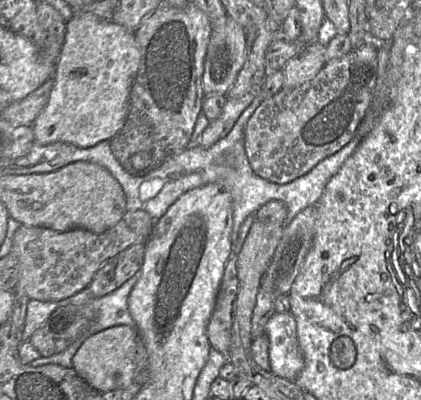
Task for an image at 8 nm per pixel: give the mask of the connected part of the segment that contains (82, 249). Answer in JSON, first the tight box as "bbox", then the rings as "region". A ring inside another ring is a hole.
{"bbox":[10,210,154,301],"region":[[[127,210],[116,225],[102,233],[82,228],[61,232],[21,225],[14,234],[10,251],[20,265],[20,279],[14,291],[39,301],[59,301],[73,296],[89,286],[95,273],[108,259],[133,244],[145,242],[154,222],[144,210]]]}

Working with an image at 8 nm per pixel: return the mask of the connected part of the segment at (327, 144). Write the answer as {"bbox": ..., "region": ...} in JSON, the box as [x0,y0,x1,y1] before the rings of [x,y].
{"bbox":[244,42,377,184],"region":[[[366,42],[360,48],[351,50],[343,57],[334,59],[326,63],[313,79],[292,89],[281,89],[277,94],[263,101],[262,104],[256,109],[252,117],[249,119],[245,128],[244,135],[245,153],[253,172],[259,177],[270,182],[277,184],[286,184],[305,175],[321,160],[334,154],[335,152],[343,148],[345,145],[347,145],[355,135],[355,132],[361,120],[366,115],[366,112],[371,107],[371,104],[374,100],[375,88],[377,83],[377,62],[377,44],[374,42]]]}

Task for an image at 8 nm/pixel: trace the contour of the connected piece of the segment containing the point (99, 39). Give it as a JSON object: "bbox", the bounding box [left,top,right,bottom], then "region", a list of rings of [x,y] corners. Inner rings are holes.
{"bbox":[31,15,140,148],"region":[[[72,15],[66,23],[65,41],[56,62],[54,85],[49,101],[31,125],[35,144],[66,142],[85,148],[113,138],[127,119],[130,89],[139,64],[140,50],[135,39],[135,31],[111,20]]]}

